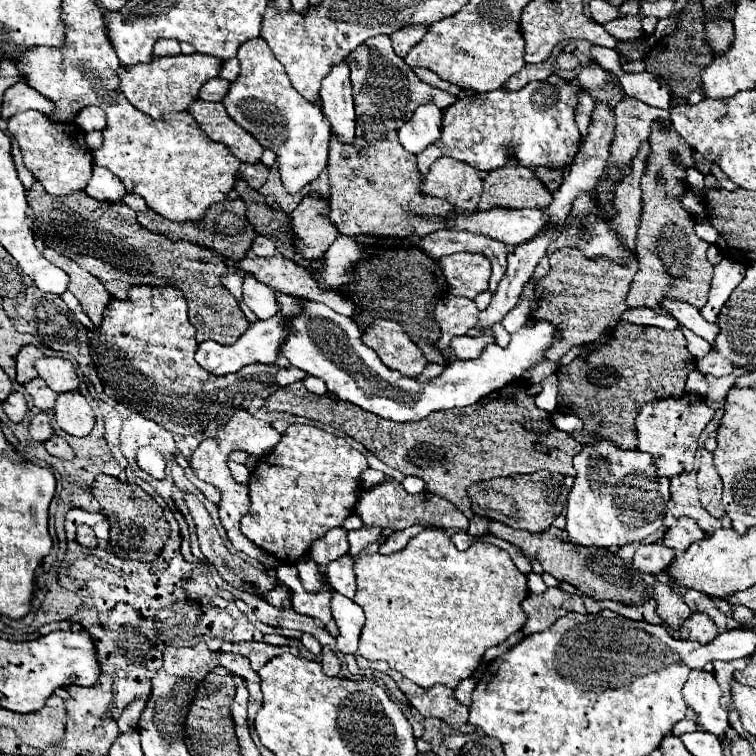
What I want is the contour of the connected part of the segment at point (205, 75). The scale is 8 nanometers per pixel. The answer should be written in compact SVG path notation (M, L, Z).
M200 53L178 57L154 57L152 63L136 63L136 67L118 67L120 89L136 109L148 113L150 117L162 119L164 113L186 111L198 99L198 89L204 85L204 81L218 75L220 65L220 59Z

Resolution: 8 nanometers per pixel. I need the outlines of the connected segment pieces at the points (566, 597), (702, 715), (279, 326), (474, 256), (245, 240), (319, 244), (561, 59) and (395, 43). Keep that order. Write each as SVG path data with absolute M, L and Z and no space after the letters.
M548 587L544 593L530 593L522 601L522 609L526 613L524 635L532 635L536 631L548 629L556 619L564 617L570 611L586 613L586 607L578 593L568 593L562 587Z
M700 669L692 671L684 683L682 697L686 705L696 713L696 723L700 731L716 735L724 741L726 731L730 729L728 713L720 707L720 687L712 673Z
M276 293L277 302L282 305L280 313L276 313L272 319L266 321L254 321L248 331L230 347L220 345L216 341L204 341L200 343L200 367L214 373L214 375L226 375L232 371L240 371L244 365L250 363L274 363L276 355L280 353L280 343L286 339L286 331L284 331L284 323L288 323L288 319L292 315L296 315L300 311L300 301L292 295Z
M462 251L440 257L438 263L442 265L452 295L474 299L480 291L488 289L490 259L486 255Z
M238 199L238 201L220 201L216 205L212 205L206 213L206 217L198 223L172 223L160 215L156 215L154 211L148 211L148 213L138 213L138 221L142 227L150 229L150 231L156 231L156 233L164 233L168 235L170 239L186 239L186 241L192 241L192 243L198 243L202 247L208 247L216 253L222 253L234 261L240 261L248 255L250 247L252 247L252 239L256 237L256 231L254 227L250 225L250 221L246 219L246 207L244 203Z
M308 193L290 217L298 237L294 245L306 259L322 257L338 237L336 227L328 219L328 201L318 193Z
M560 53L558 57L556 57L556 65L558 65L558 69L578 69L580 67L580 61L572 55L572 53Z
M404 27L390 35L392 47L400 57L406 57L406 53L426 35L426 27Z

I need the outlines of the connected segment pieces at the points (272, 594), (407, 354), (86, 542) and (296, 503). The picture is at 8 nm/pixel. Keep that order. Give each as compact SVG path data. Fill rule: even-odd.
M278 583L272 591L268 591L268 595L262 595L262 599L278 609L284 609L284 601L292 599L292 595L288 595L288 587L284 587L282 583Z
M376 319L376 323L364 331L362 341L370 345L390 369L400 371L404 377L418 377L428 363L422 351L392 321Z
M84 525L78 527L76 541L80 541L84 547L96 547L98 545L98 539L94 535L94 529L92 527L84 527Z
M290 425L280 443L258 457L252 475L250 475L250 513L242 517L244 535L254 541L258 547L266 549L270 555L280 559L282 563L296 563L296 559L308 555L312 541L322 537L328 529L340 527L346 517L354 513L354 505L362 493L360 473L368 467L364 453L354 449L346 439L336 437L324 429L312 425Z

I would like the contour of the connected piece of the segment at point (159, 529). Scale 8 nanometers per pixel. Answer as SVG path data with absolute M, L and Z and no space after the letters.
M96 475L92 493L102 505L104 515L110 519L110 545L114 553L128 559L154 561L170 535L170 525L164 517L164 509L154 501L154 497L142 491L138 485L124 483L112 475Z

